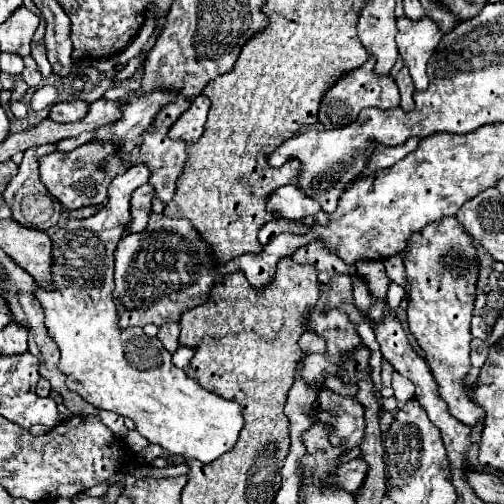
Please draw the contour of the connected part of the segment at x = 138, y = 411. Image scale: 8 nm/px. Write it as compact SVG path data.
M144 164L130 166L124 174L116 176L108 188L108 204L94 216L86 220L68 220L58 232L52 234L54 240L54 264L52 282L56 290L36 288L36 298L46 312L48 334L60 348L60 370L66 374L66 386L80 394L86 402L112 410L120 416L134 420L136 430L152 444L162 446L170 454L182 454L186 458L196 458L202 464L210 464L222 454L230 452L238 442L242 430L240 406L226 400L214 392L204 390L196 380L188 378L184 370L172 364L172 354L164 350L158 338L148 338L142 328L120 328L120 314L114 302L114 250L124 234L124 224L130 222L130 196L132 192L146 184L150 170Z

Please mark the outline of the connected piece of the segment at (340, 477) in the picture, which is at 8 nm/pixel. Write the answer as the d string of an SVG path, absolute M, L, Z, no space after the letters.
M362 458L350 460L350 462L340 464L336 468L336 474L332 474L332 482L336 482L336 486L340 486L342 490L356 492L364 482L366 470L368 470L368 466L366 466L366 462Z

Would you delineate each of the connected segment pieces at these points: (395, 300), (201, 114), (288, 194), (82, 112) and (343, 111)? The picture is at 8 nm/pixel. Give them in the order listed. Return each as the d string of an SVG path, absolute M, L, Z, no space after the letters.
M391 283L387 292L387 300L390 304L390 309L392 310L392 314L396 315L396 311L400 302L404 299L406 295L406 291L404 288L399 286L396 283Z
M200 94L192 102L192 106L172 124L170 138L182 138L186 142L196 142L204 132L206 118L208 118L208 98Z
M296 184L282 186L276 194L270 196L268 202L270 212L278 212L288 220L304 220L306 216L314 216L322 210L322 206L308 198Z
M82 100L76 102L58 102L50 110L50 120L54 122L76 122L82 120L88 112L88 104Z
M370 56L364 62L364 66L352 70L344 78L340 78L328 90L328 94L324 94L324 98L320 102L318 118L320 118L320 124L326 124L326 126L344 126L344 124L354 122L356 116L360 114L360 110L364 110L364 108L374 106L380 110L392 110L392 108L398 108L398 104L400 104L400 92L398 92L396 82L390 76L376 76L374 74L374 58Z

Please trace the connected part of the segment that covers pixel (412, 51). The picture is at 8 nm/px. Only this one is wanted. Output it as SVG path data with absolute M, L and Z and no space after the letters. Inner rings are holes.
M406 16L398 18L396 44L398 44L398 52L404 60L404 66L408 68L408 72L414 80L416 90L428 88L426 66L428 66L428 60L434 54L440 38L442 38L442 32L428 16L424 16L418 22L408 20Z

